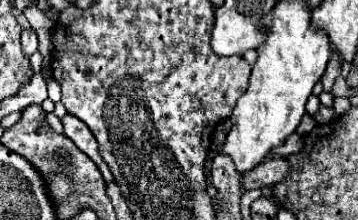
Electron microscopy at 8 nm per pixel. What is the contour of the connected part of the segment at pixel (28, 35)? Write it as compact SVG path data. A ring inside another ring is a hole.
M24 30L20 42L22 42L22 52L26 56L32 56L38 50L38 36L34 30Z

